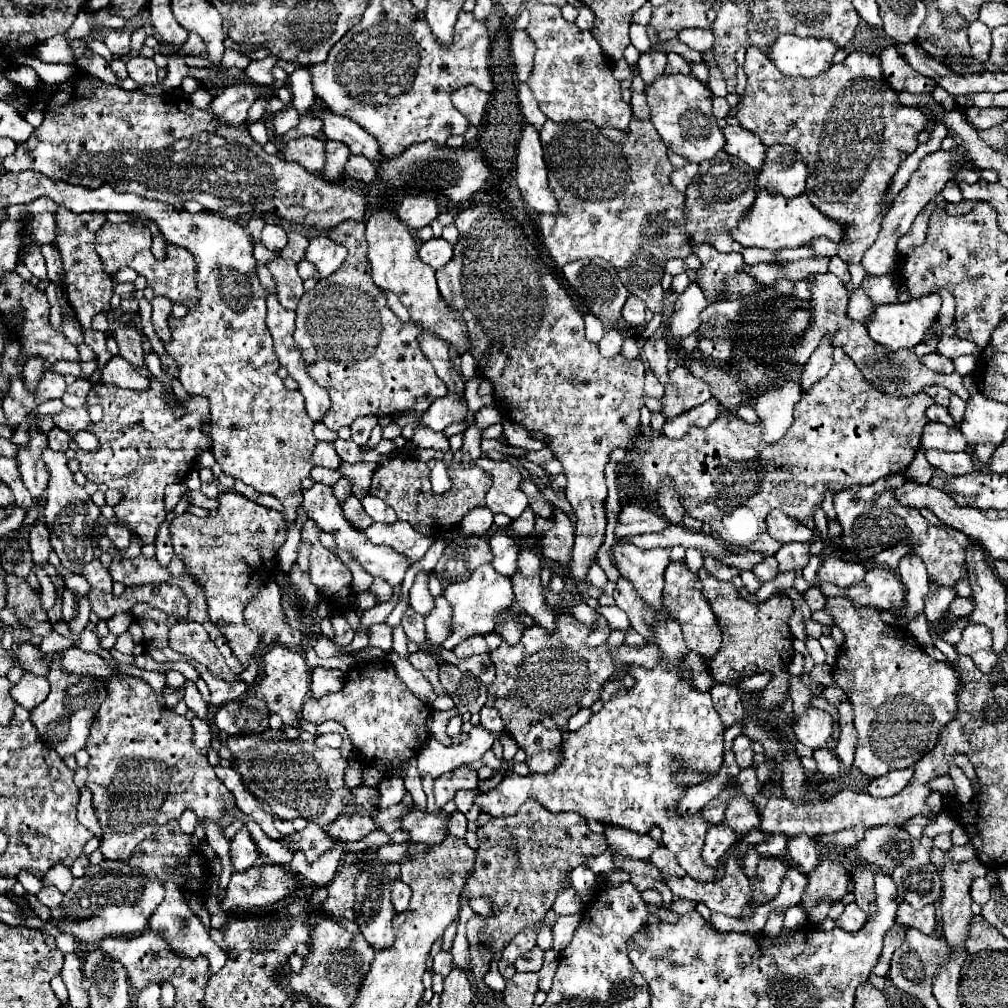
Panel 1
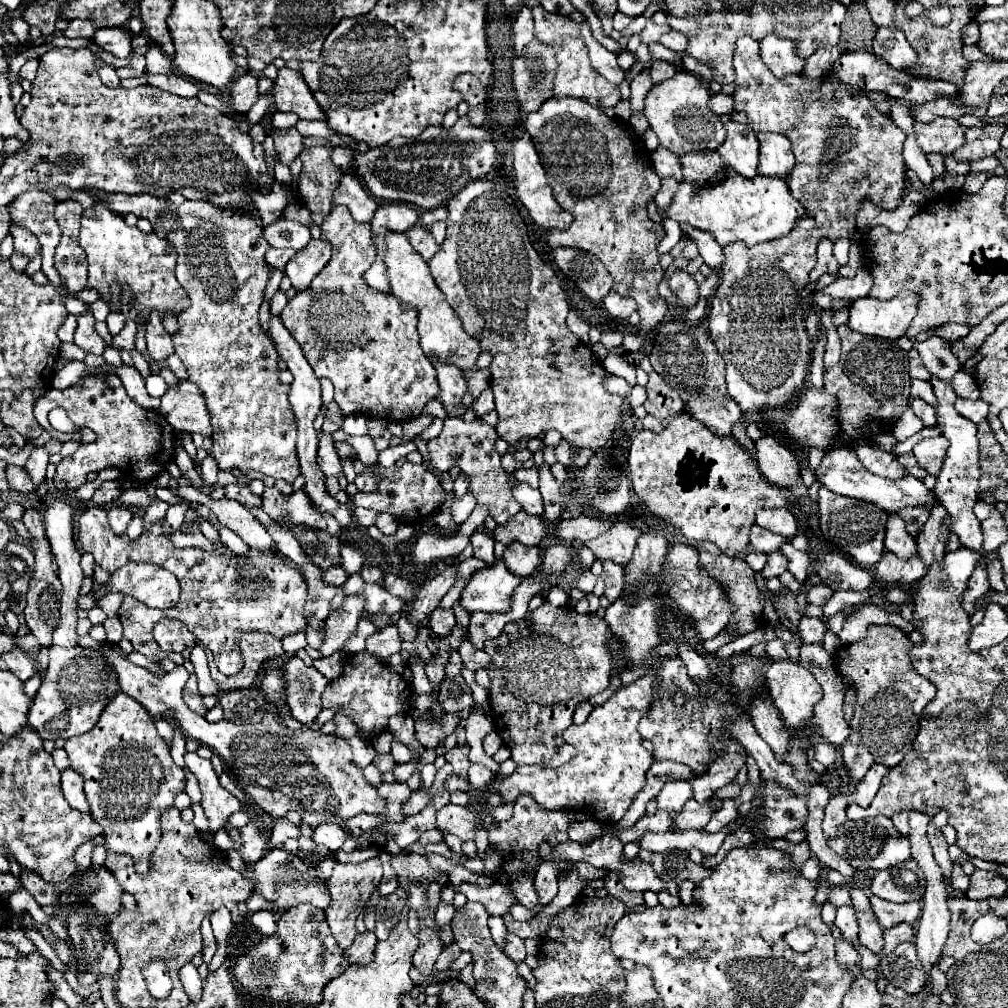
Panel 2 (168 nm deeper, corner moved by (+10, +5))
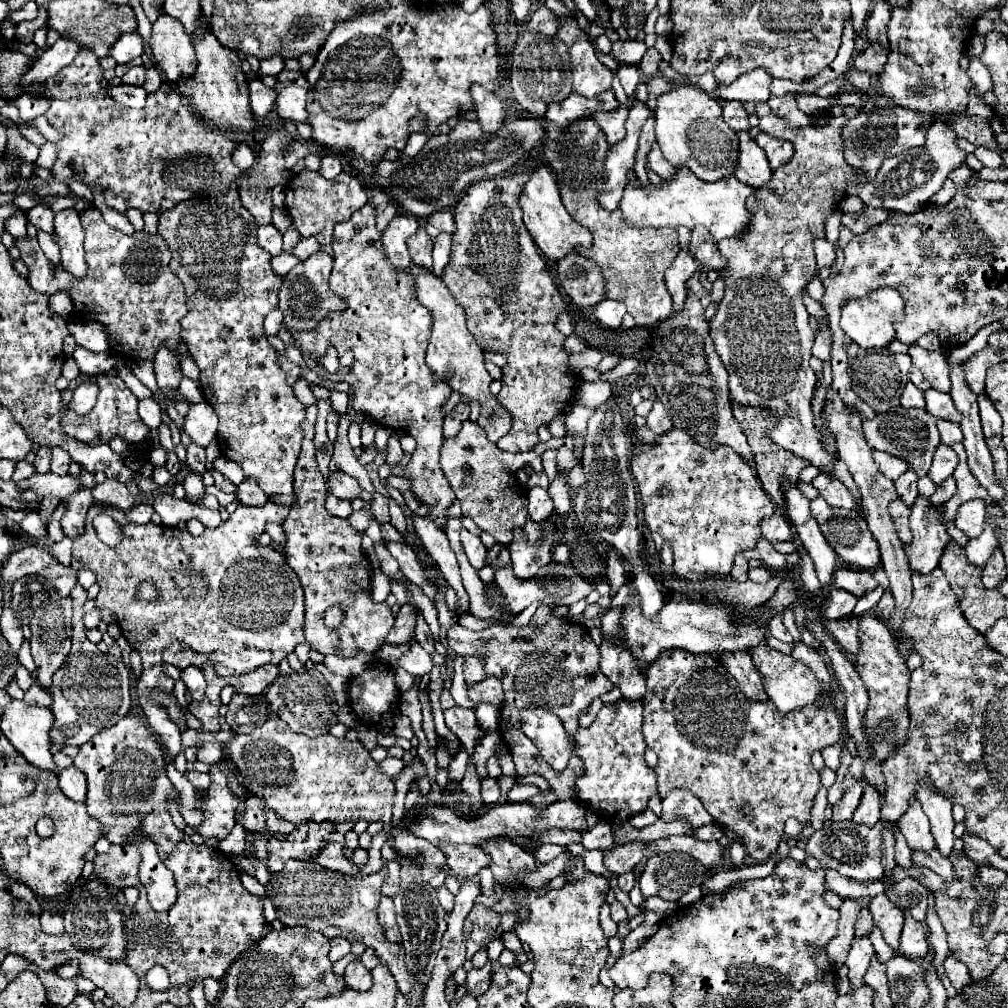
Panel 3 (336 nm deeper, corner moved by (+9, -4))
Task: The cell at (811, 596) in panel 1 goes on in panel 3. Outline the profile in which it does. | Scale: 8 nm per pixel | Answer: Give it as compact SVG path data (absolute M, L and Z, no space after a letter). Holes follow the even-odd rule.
M832 587L824 599L822 613L826 619L842 619L852 615L852 609L856 605L856 597L844 589Z

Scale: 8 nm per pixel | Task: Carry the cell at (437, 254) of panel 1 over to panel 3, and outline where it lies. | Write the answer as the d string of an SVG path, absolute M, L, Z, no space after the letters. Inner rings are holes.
M420 227L420 231L416 235L412 235L412 239L408 239L412 263L422 265L428 271L432 271L432 245L434 245L434 241L426 235L424 227Z

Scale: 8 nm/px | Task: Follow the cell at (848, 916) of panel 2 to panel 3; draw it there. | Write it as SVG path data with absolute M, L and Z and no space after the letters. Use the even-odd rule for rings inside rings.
M866 935L852 939L850 951L846 955L846 967L850 969L848 977L850 977L850 987L852 989L862 987L864 973L868 969L868 963L870 963L872 955L874 955L874 949L872 949L872 943L870 943L870 939Z

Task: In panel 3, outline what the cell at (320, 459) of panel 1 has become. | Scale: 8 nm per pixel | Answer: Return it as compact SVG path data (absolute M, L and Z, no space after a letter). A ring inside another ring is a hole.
M330 471L326 485L328 485L328 491L338 499L356 499L358 493L362 491L358 481L342 471Z

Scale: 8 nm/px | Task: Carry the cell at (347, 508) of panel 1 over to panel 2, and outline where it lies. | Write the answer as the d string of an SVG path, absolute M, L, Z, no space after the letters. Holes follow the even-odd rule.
M353 508L353 514L355 514L355 520L359 522L359 526L369 528L375 522L379 512L377 510L369 510L369 508Z

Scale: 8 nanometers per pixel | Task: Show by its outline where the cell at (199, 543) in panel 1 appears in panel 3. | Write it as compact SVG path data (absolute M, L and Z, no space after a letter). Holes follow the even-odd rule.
M244 479L244 483L238 485L236 493L238 493L238 501L248 507L252 507L252 505L260 507L268 501L268 495L258 487L258 483L254 479Z

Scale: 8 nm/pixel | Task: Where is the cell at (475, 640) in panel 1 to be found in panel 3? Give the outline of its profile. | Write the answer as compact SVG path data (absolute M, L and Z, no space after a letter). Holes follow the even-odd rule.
M486 677L484 681L470 685L468 695L476 705L482 701L488 701L488 703L494 703L496 707L502 707L502 701L504 701L502 683L496 677Z

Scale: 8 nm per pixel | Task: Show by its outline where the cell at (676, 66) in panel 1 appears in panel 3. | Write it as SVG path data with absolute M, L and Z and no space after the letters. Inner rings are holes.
M654 75L652 79L648 79L648 107L650 109L654 109L656 107L656 99L662 95L662 93L666 93L666 91L670 91L672 89L672 83L666 79L666 77L662 77L662 75Z

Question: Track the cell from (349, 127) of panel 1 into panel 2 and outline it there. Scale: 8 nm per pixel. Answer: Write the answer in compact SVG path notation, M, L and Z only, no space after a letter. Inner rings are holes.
M281 68L273 84L273 100L279 112L293 112L305 120L323 120L323 110L315 102L303 76L291 68Z

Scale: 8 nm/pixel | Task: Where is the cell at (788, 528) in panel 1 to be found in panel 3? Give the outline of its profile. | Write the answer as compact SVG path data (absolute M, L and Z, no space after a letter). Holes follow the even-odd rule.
M774 513L764 521L760 521L760 527L762 527L764 539L768 541L790 541L794 535L790 521L780 513Z

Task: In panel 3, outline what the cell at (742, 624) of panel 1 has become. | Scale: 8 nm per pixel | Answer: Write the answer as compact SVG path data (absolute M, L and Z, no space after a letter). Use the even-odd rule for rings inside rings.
M742 553L736 555L736 561L734 561L732 571L730 571L730 577L736 579L736 581L746 581L748 579L748 561L744 559Z

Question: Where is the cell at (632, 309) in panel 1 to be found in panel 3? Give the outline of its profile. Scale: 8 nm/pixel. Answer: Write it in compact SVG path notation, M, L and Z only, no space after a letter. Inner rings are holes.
M604 299L604 301L600 301L600 303L594 307L594 315L596 315L596 319L598 319L602 325L612 327L612 329L618 329L620 323L622 323L622 317L626 315L626 307L624 307L624 303L620 303L620 301Z

